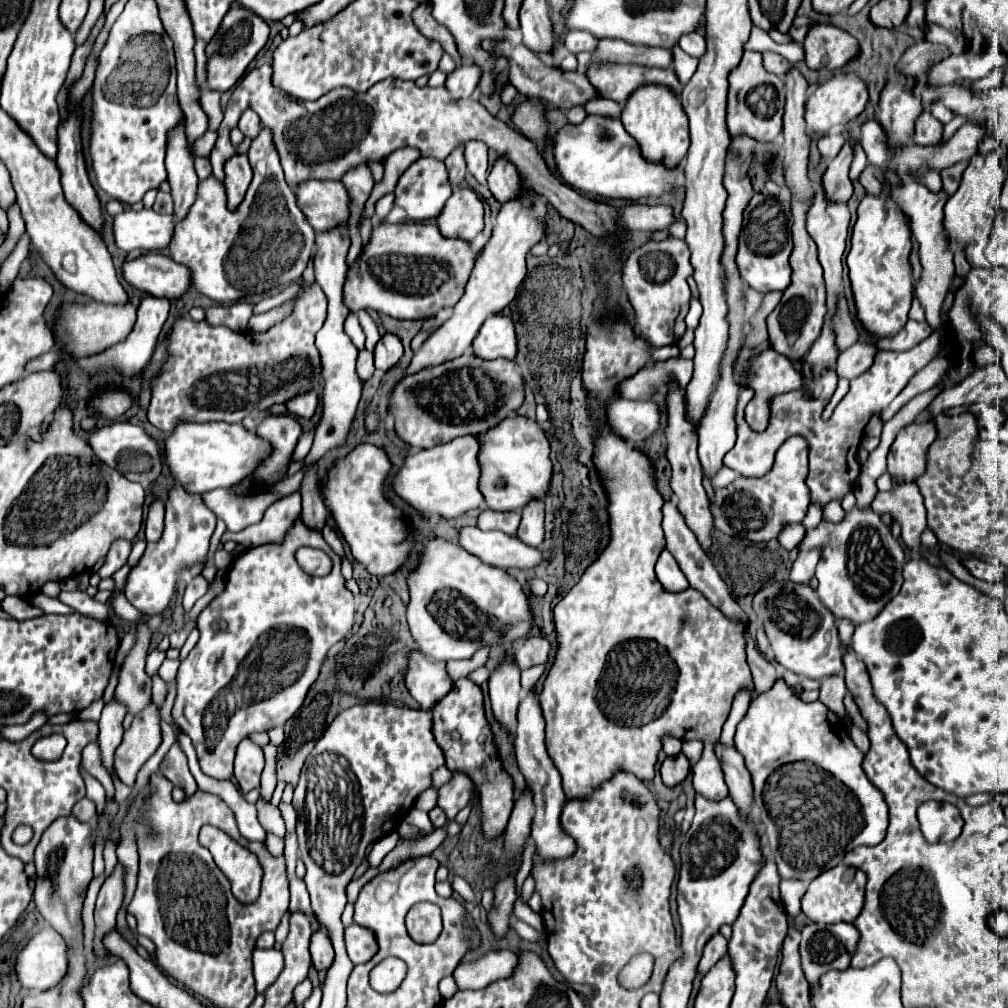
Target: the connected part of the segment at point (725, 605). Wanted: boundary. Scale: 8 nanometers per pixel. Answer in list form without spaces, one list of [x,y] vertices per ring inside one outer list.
[[[665,501],[663,505],[663,531],[665,531],[665,539],[667,539],[667,549],[671,551],[671,555],[677,559],[681,571],[685,573],[689,585],[697,591],[701,591],[713,605],[717,605],[717,609],[721,609],[727,617],[733,619],[741,619],[747,625],[747,615],[743,613],[743,609],[735,603],[735,599],[731,597],[727,585],[723,583],[723,579],[719,577],[719,573],[715,571],[711,559],[707,557],[707,553],[703,551],[703,547],[699,545],[695,533],[685,525],[685,519],[681,519],[681,513],[677,509],[677,505],[673,505],[671,501]]]

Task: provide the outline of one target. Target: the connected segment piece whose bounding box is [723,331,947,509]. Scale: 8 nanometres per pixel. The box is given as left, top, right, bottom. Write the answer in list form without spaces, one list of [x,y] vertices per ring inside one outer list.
[[[933,331],[925,341],[915,345],[909,351],[879,351],[877,361],[859,377],[851,381],[849,393],[843,397],[843,401],[835,407],[835,413],[831,415],[831,421],[821,421],[821,411],[827,405],[823,399],[807,397],[803,389],[797,389],[793,393],[777,395],[771,401],[771,423],[763,433],[753,433],[743,419],[743,409],[749,403],[749,387],[745,387],[739,395],[737,403],[737,443],[733,449],[727,451],[723,457],[723,463],[737,471],[743,477],[761,477],[773,467],[773,459],[777,449],[793,435],[801,435],[809,443],[809,491],[811,491],[811,503],[819,505],[821,509],[833,501],[843,499],[847,493],[855,489],[855,481],[859,477],[861,464],[857,461],[857,453],[862,435],[869,419],[875,413],[881,413],[881,409],[893,401],[903,387],[909,383],[909,379],[923,369],[943,347],[947,345],[947,339],[941,331]]]

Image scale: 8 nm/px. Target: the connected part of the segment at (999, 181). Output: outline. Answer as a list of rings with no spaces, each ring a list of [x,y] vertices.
[[[997,151],[989,155],[977,153],[969,159],[969,165],[963,171],[959,189],[945,203],[945,229],[949,231],[951,241],[957,241],[959,245],[967,247],[969,243],[979,243],[991,231],[993,215],[995,215],[995,209],[999,207],[999,195],[1001,195],[1005,177],[1007,175]]]

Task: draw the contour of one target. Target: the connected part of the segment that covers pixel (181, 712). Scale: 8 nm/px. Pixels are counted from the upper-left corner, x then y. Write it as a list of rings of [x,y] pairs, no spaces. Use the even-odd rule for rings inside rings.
[[[299,519],[281,545],[251,547],[235,557],[225,591],[217,595],[197,617],[201,637],[191,653],[181,661],[177,673],[173,719],[191,737],[203,773],[215,779],[231,779],[235,749],[241,739],[255,731],[269,731],[273,727],[285,725],[299,711],[309,687],[319,677],[327,651],[345,639],[345,635],[351,631],[353,615],[353,593],[345,589],[339,557],[325,543],[321,533],[305,529]],[[299,547],[315,547],[325,551],[333,561],[333,571],[327,577],[313,577],[305,573],[295,561],[295,551]],[[221,657],[231,657],[235,667],[219,667]]]

